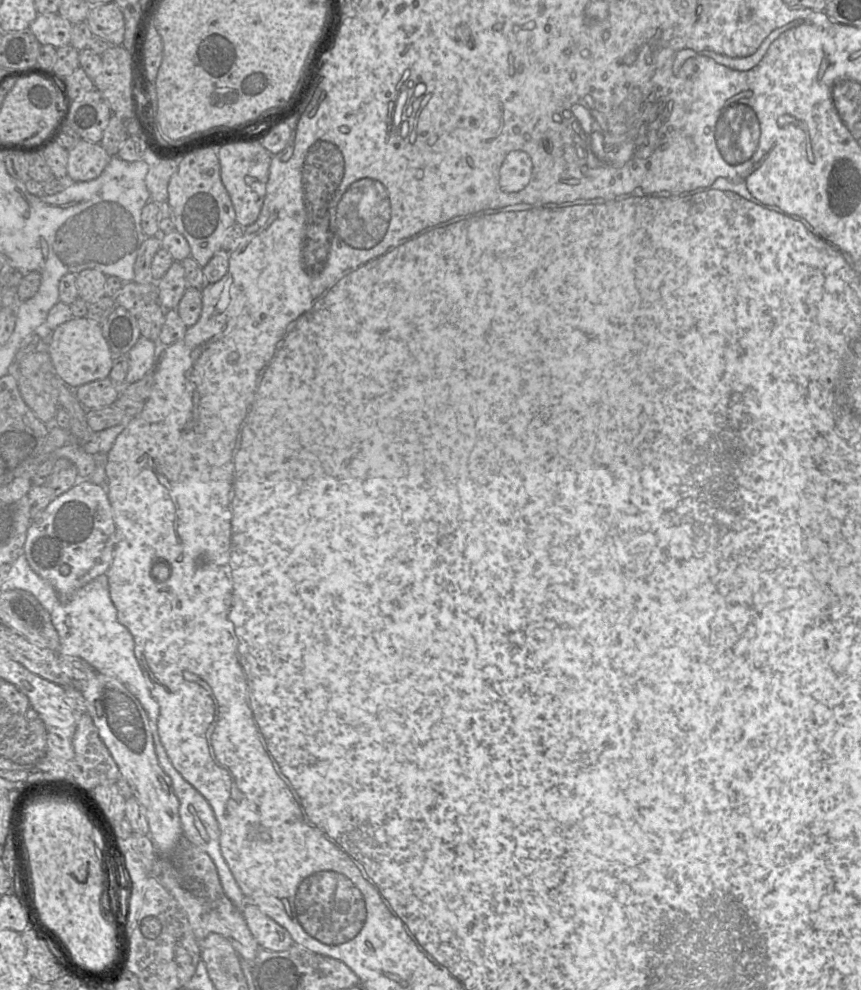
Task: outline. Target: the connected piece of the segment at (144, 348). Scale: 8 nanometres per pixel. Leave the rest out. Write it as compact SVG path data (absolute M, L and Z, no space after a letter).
M141 336L137 343L127 353L129 369L126 375L126 383L134 383L142 379L152 371L157 360L157 351L162 348L157 341L152 341Z

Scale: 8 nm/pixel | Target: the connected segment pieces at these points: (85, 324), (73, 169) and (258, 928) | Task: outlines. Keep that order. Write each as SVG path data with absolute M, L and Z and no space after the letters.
M86 317L72 318L55 328L47 346L57 375L70 388L104 379L109 376L114 357L103 336L101 324Z
M81 139L68 150L68 176L75 182L96 179L107 166L111 156L100 143Z
M246 898L242 914L262 949L284 951L294 944L290 933L284 927L268 917L254 903L247 902Z

